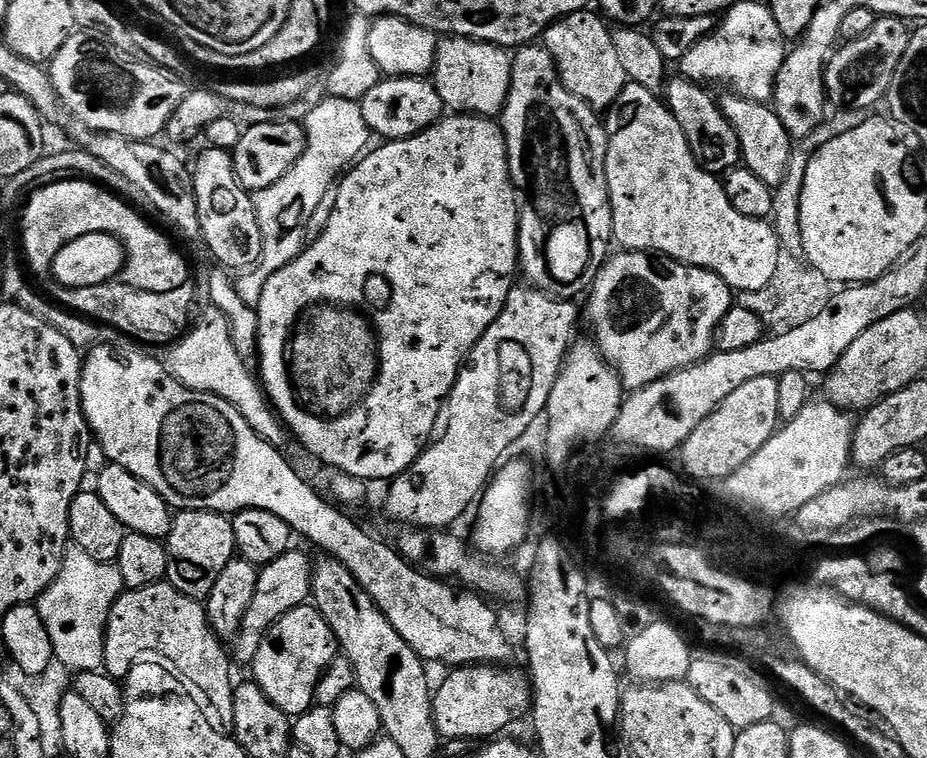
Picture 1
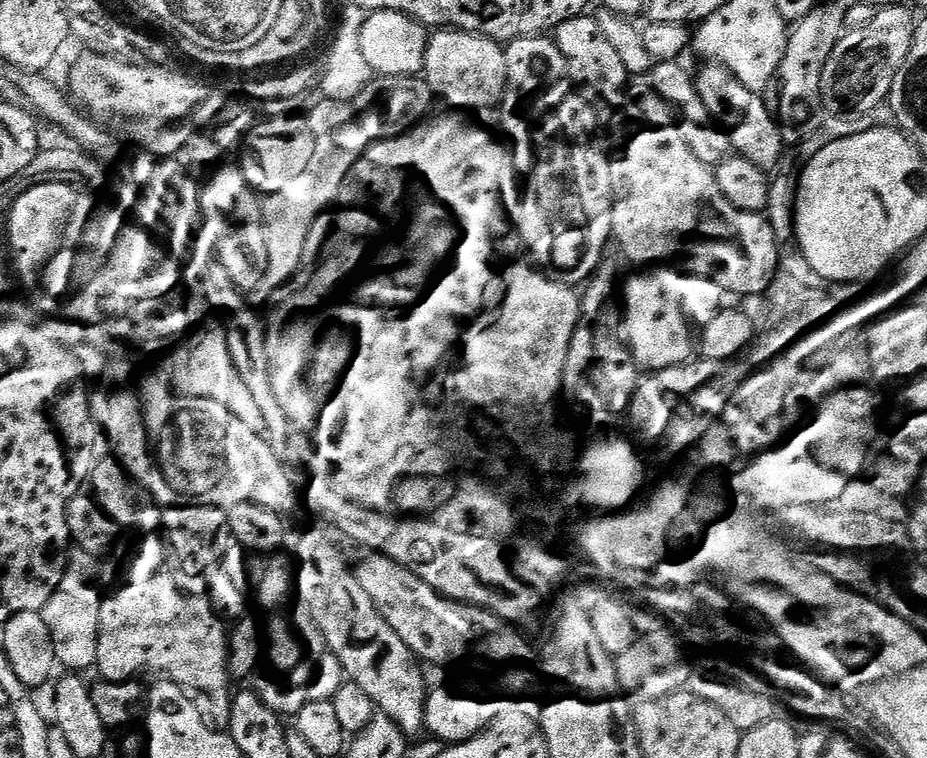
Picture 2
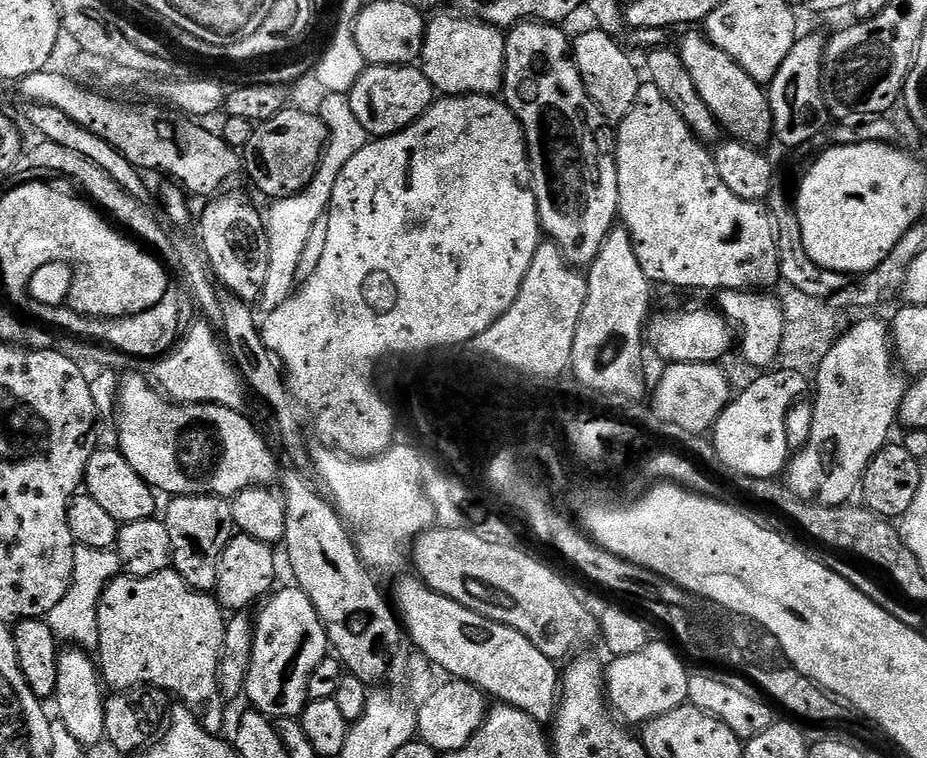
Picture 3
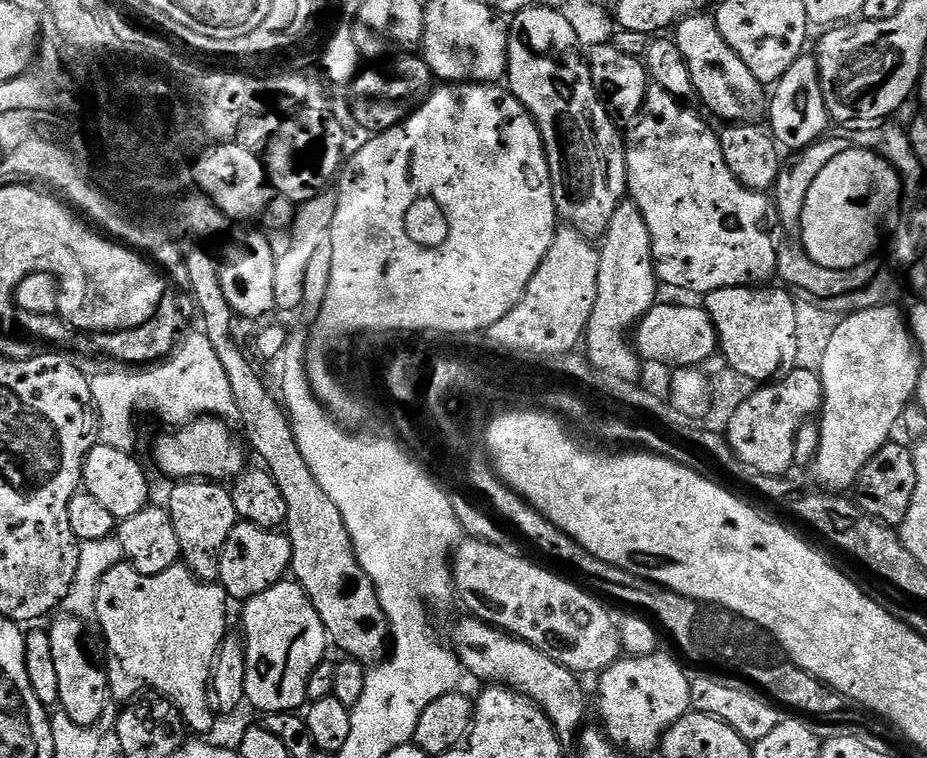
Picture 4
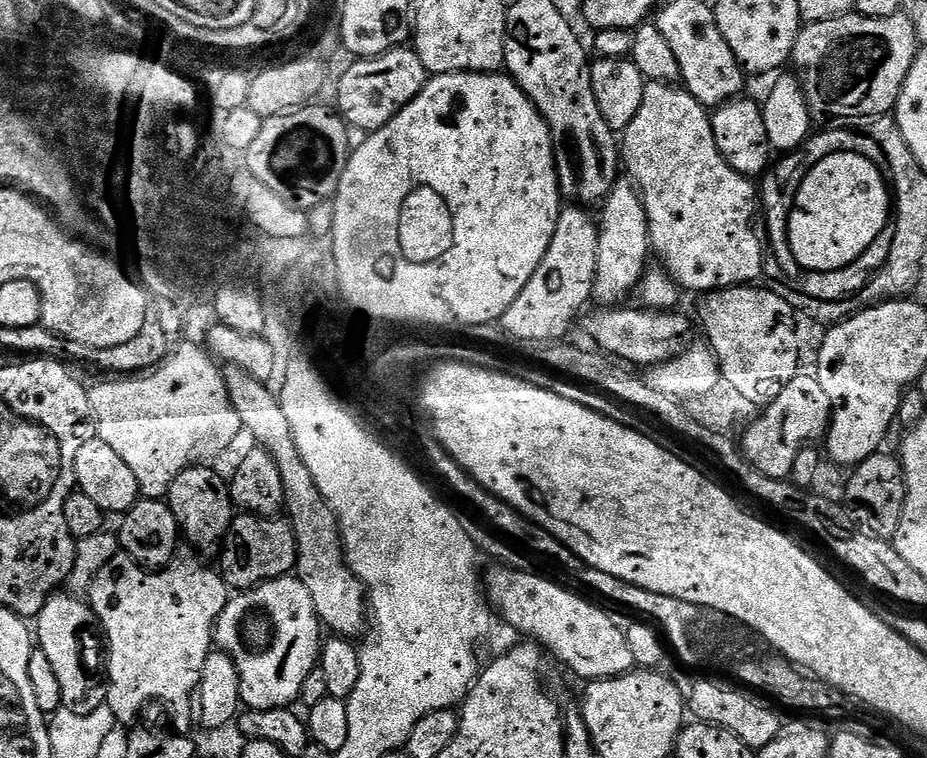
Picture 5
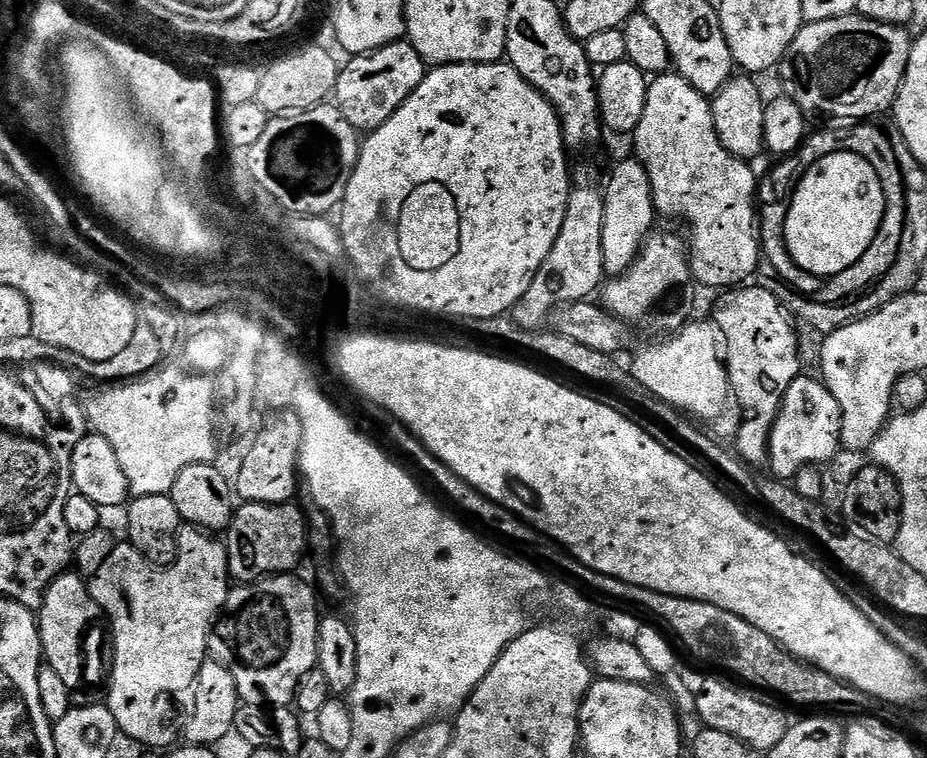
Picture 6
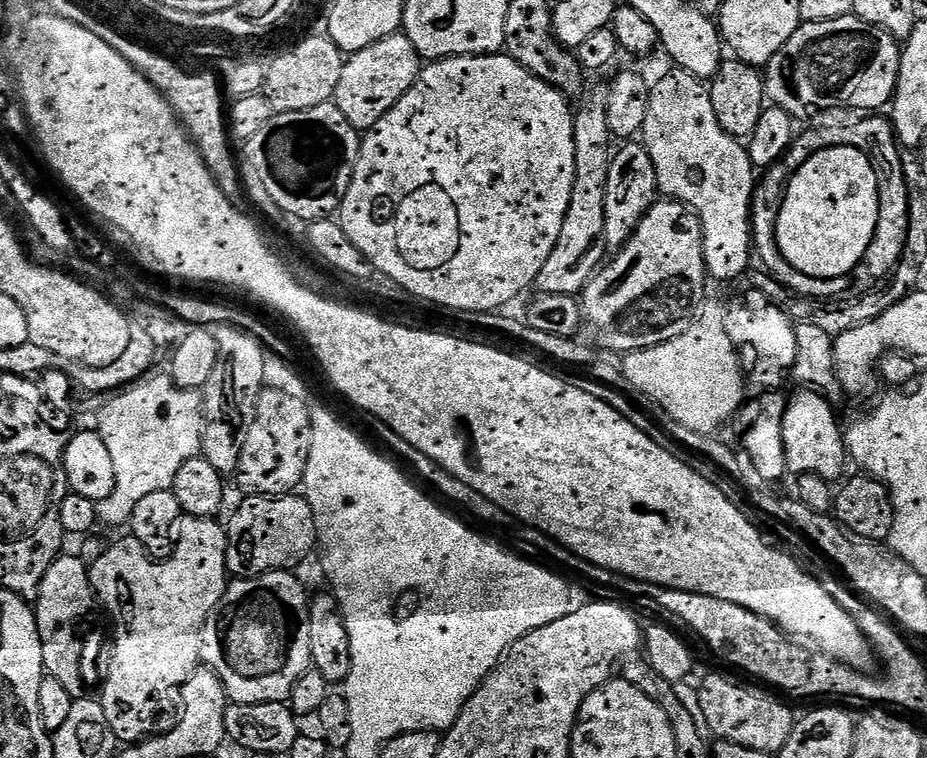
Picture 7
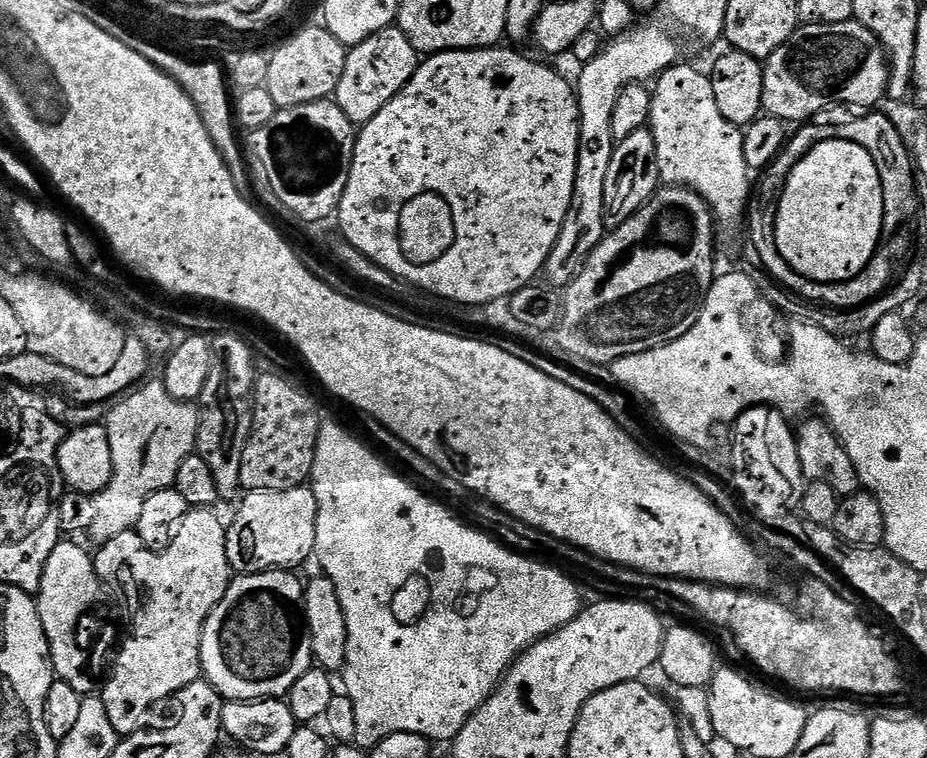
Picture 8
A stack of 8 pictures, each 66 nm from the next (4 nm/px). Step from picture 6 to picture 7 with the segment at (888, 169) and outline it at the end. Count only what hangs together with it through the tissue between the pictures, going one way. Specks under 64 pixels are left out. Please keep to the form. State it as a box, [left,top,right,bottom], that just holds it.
[782,114,909,290]

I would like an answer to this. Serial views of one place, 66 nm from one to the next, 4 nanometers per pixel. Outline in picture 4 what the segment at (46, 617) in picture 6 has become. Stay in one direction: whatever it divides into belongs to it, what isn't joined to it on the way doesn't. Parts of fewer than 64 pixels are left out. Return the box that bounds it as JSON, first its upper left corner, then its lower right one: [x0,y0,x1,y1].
[47,614,110,728]

